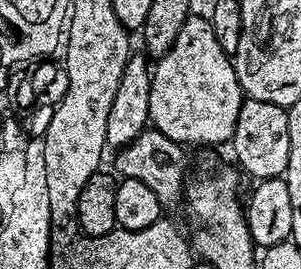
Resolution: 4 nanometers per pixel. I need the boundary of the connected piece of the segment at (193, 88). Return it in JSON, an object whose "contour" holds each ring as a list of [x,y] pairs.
{"contour":[[[191,16],[183,24],[179,36],[175,36],[175,44],[171,44],[171,48],[162,56],[156,59],[155,65],[152,67],[153,79],[151,80],[151,100],[149,101],[149,121],[152,129],[163,132],[163,136],[167,136],[172,142],[180,142],[193,146],[217,146],[220,142],[228,143],[232,139],[235,132],[235,120],[239,120],[239,108],[243,101],[243,91],[239,80],[235,76],[235,68],[233,67],[233,59],[227,52],[223,52],[223,48],[219,48],[219,39],[215,37],[215,28],[209,22],[208,17]]]}

